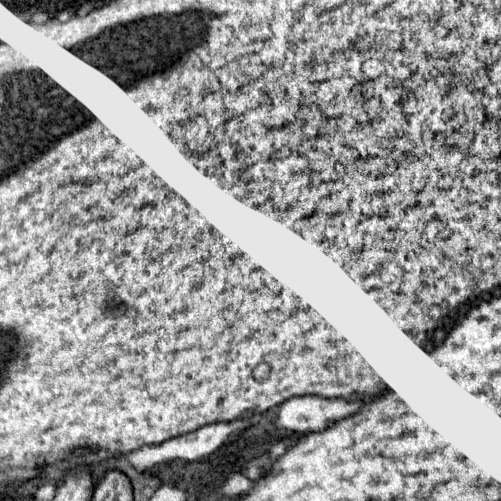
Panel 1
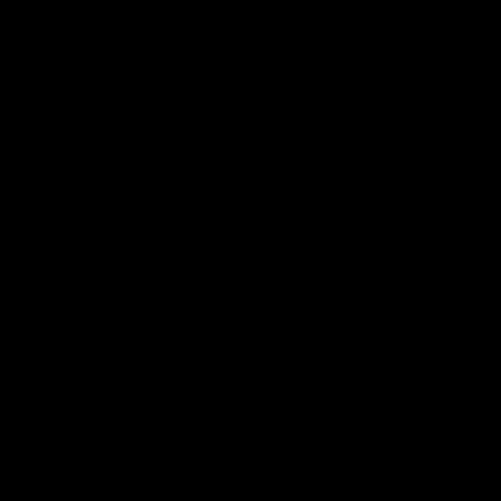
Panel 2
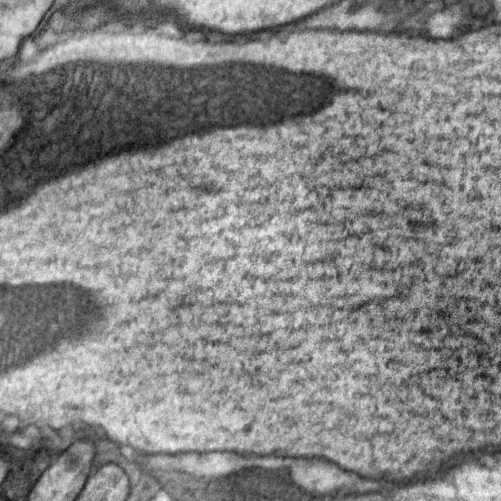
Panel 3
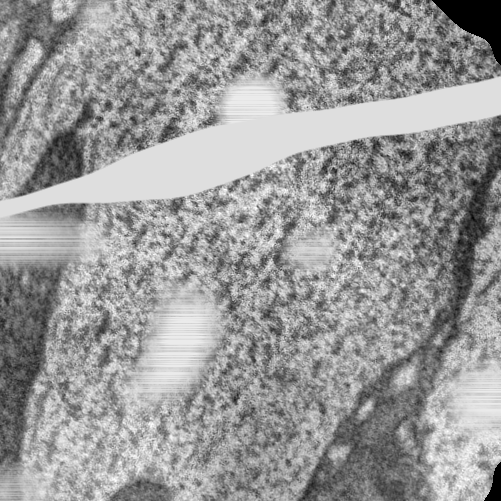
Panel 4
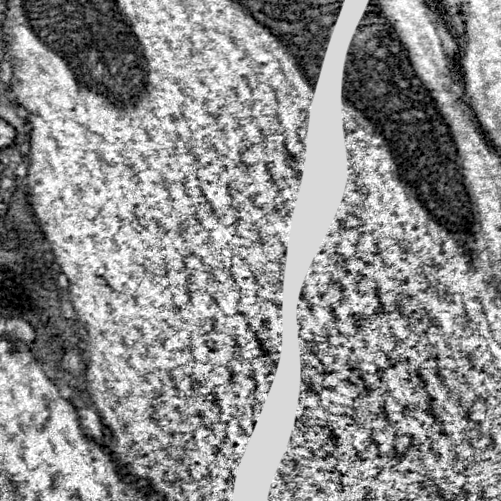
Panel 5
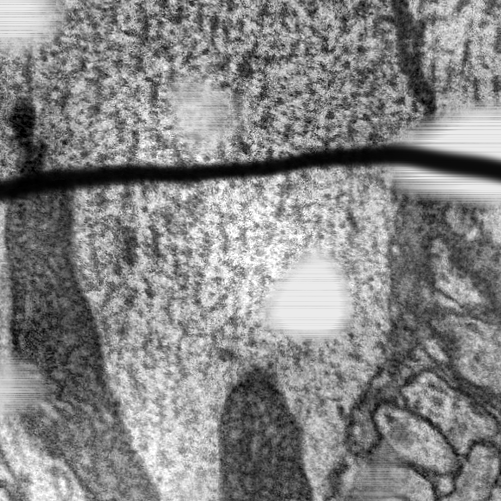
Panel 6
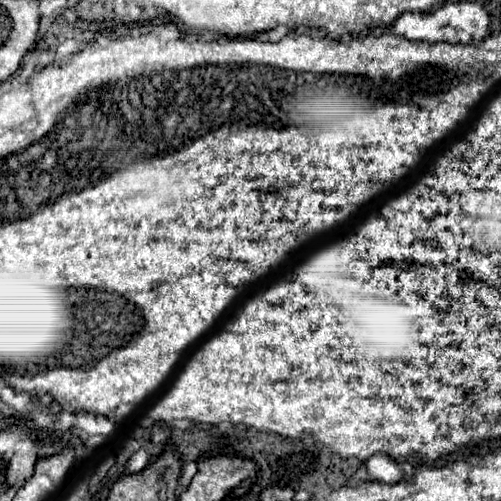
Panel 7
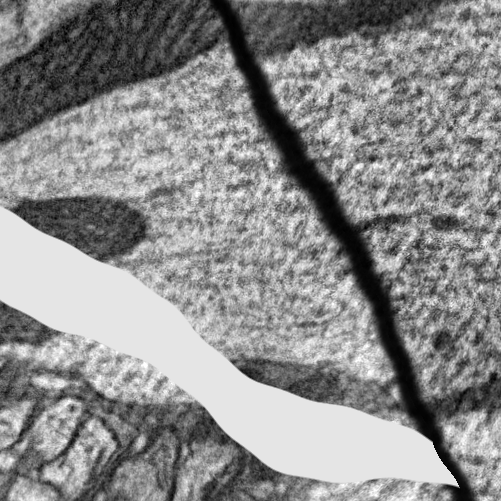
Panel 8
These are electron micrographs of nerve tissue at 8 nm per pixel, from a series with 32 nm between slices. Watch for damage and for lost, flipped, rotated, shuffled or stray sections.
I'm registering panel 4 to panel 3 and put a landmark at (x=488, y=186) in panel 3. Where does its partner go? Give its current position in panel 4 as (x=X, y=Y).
(x=229, y=57)

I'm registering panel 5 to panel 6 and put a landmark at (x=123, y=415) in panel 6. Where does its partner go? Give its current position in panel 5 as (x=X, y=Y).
(x=245, y=23)

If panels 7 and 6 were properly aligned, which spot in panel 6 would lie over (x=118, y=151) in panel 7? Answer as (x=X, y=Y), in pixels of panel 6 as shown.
(x=90, y=383)

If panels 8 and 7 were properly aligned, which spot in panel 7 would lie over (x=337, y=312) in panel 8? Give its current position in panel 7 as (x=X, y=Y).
(x=318, y=370)

